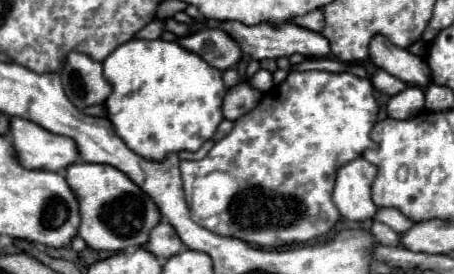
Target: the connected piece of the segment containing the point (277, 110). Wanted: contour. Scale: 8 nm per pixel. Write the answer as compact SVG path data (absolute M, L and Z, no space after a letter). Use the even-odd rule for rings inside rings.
M291 71L289 79L285 79L281 85L277 85L273 89L277 89L277 91L265 93L259 107L255 107L245 117L239 117L235 121L233 131L227 137L223 137L221 141L217 141L213 145L213 149L205 155L205 159L201 159L201 161L181 161L181 177L185 193L190 194L189 191L193 190L197 177L204 177L207 180L207 200L216 199L217 196L221 197L222 206L213 206L213 209L218 209L218 215L213 215L209 219L199 219L199 225L213 231L213 233L217 233L217 235L237 237L245 243L253 243L253 245L259 245L259 247L275 247L275 245L281 247L281 245L289 245L289 243L295 243L295 241L297 243L307 243L307 241L317 239L317 237L321 237L321 235L325 235L333 229L333 225L339 221L339 211L331 201L331 193L333 193L333 187L335 187L335 175L345 163L361 157L363 151L369 149L369 145L371 145L369 131L373 129L373 125L377 121L377 113L379 113L379 105L373 97L371 81L369 79L359 79L351 73L327 73L327 71L303 71L303 73L299 73L299 71ZM237 193L239 193L239 209L230 211L230 203Z

